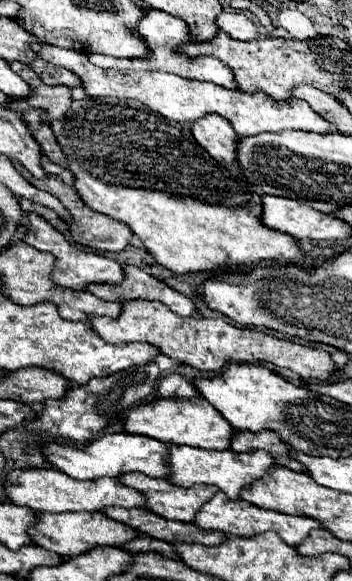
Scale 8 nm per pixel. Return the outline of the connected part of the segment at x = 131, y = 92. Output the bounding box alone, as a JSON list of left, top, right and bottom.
[30,44,332,136]

